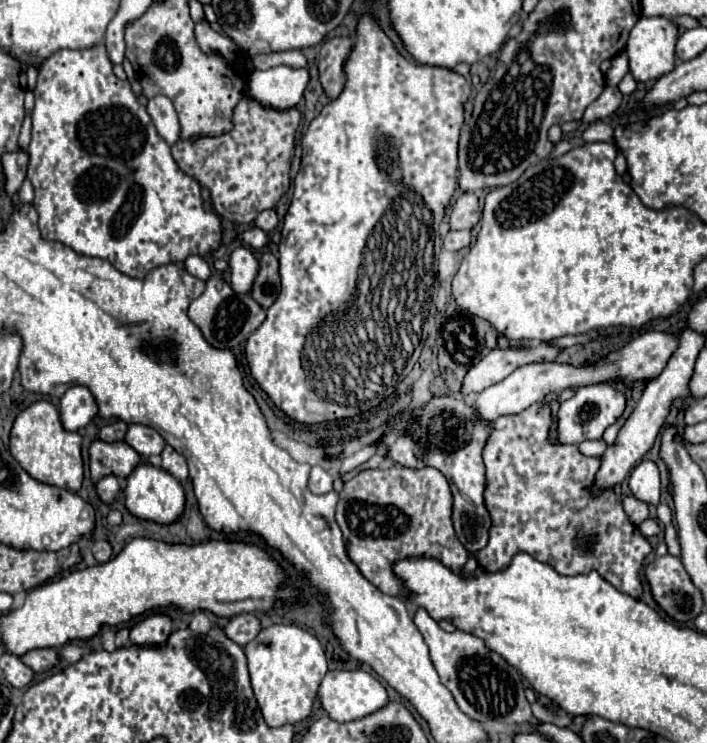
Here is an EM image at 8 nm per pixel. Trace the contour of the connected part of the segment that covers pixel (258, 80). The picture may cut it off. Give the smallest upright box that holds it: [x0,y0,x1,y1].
[248,66,308,110]

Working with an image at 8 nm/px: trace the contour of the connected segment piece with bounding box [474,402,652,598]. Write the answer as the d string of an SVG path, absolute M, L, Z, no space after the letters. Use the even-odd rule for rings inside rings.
M536 402L520 414L500 416L496 422L492 422L492 432L482 450L486 466L484 504L490 512L492 526L488 530L488 544L474 554L478 566L486 572L506 570L514 554L522 550L526 554L532 554L532 558L536 558L538 562L548 562L558 574L578 576L596 570L616 590L620 588L624 594L640 598L644 592L640 582L640 568L646 556L652 552L648 538L644 538L640 530L628 520L626 512L622 510L620 498L612 488L602 490L598 496L592 494L594 478L600 470L602 458L584 456L574 444L552 444L550 426L552 414L550 406L544 402Z

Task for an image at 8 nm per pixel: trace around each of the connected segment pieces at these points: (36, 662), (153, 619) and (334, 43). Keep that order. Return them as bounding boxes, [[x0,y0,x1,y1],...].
[[20,648,58,672],[130,614,172,646],[318,38,352,100]]

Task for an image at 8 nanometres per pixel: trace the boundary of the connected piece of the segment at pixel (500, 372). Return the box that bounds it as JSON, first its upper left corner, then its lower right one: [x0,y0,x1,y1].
[460,342,558,398]

